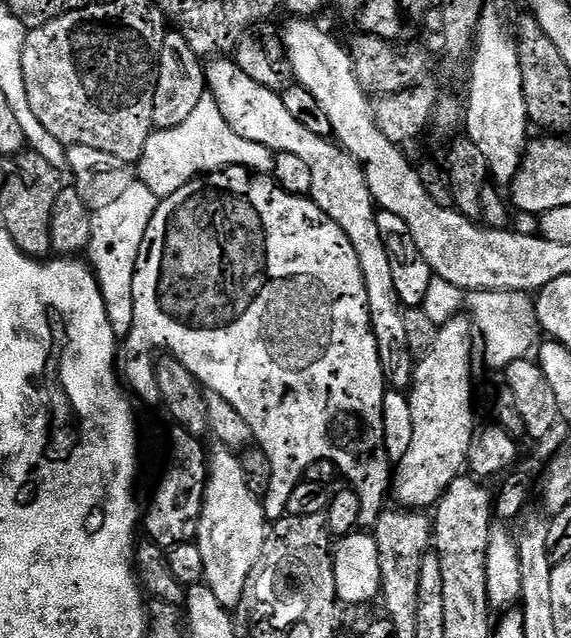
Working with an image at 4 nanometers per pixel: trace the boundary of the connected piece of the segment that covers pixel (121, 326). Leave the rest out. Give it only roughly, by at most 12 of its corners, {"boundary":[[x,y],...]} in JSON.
{"boundary":[[133,180],[92,212],[88,262],[111,328],[132,332],[134,270],[160,198]]}

